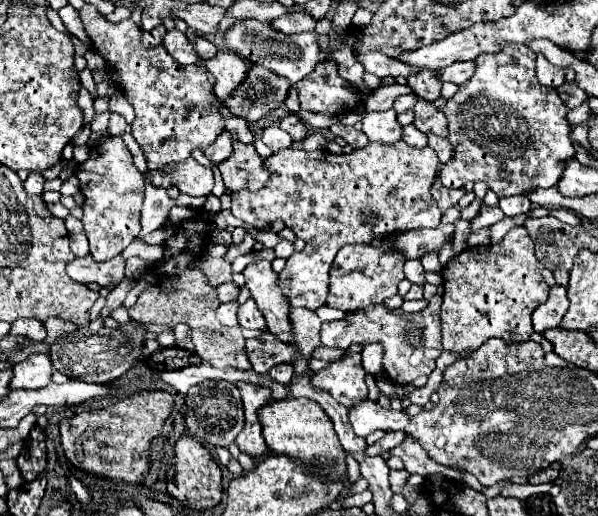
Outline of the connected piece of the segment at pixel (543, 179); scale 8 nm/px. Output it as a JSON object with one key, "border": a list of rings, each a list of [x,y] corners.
{"border":[[[503,45],[501,53],[479,55],[475,59],[473,77],[447,99],[443,113],[449,121],[447,139],[455,149],[451,165],[441,167],[441,181],[445,187],[463,187],[467,181],[483,181],[499,197],[523,195],[531,189],[553,187],[563,173],[563,161],[575,155],[569,141],[571,129],[565,121],[567,107],[555,89],[539,85],[535,77],[535,53],[525,45]]]}

